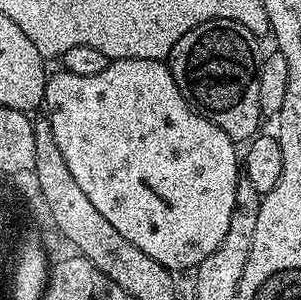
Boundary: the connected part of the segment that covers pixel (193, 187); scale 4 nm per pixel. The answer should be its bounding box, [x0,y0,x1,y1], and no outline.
[43,58,241,271]

